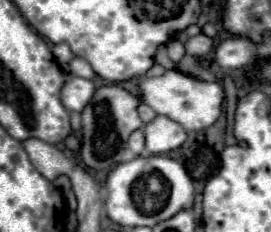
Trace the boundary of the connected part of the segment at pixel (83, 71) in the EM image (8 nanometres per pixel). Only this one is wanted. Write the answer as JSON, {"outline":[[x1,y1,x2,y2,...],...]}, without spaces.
{"outline":[[74,57,70,63,68,63,68,69,72,75,78,75,78,77,86,77,86,79,92,79,94,77,94,71,92,67,88,65,86,59,80,59,80,57]]}

